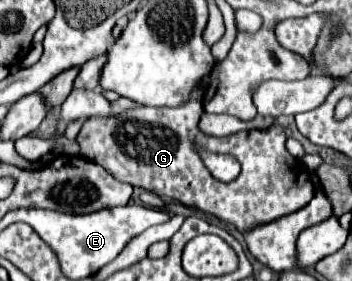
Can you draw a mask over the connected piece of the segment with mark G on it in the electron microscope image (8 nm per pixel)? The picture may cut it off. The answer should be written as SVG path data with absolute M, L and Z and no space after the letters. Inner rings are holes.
M199 82L191 92L189 103L181 107L135 105L115 117L87 119L77 135L77 143L87 159L105 167L115 179L211 213L227 223L233 223L241 233L253 229L255 225L271 223L289 215L313 199L315 191L311 173L301 159L293 157L285 149L287 137L281 125L239 131L227 137L205 135L199 131L202 100L203 90ZM193 141L213 153L229 153L237 157L241 163L239 177L229 183L217 181L193 149Z

